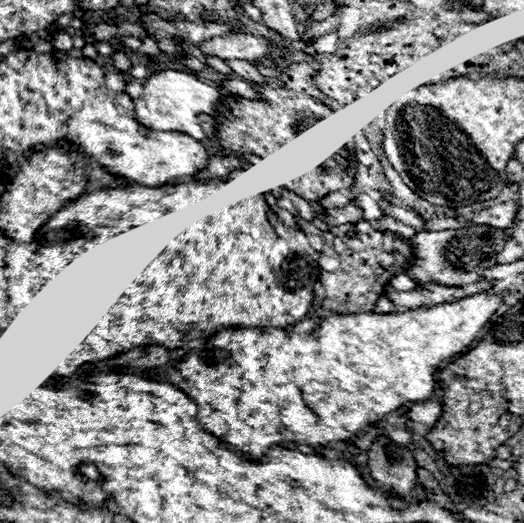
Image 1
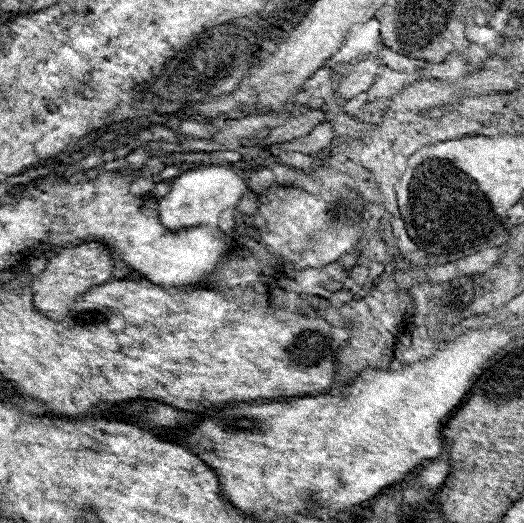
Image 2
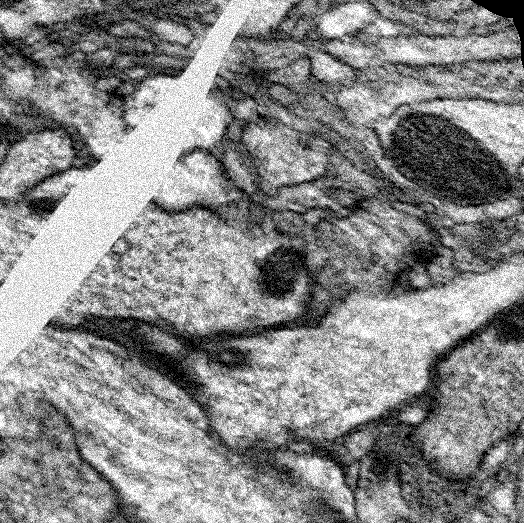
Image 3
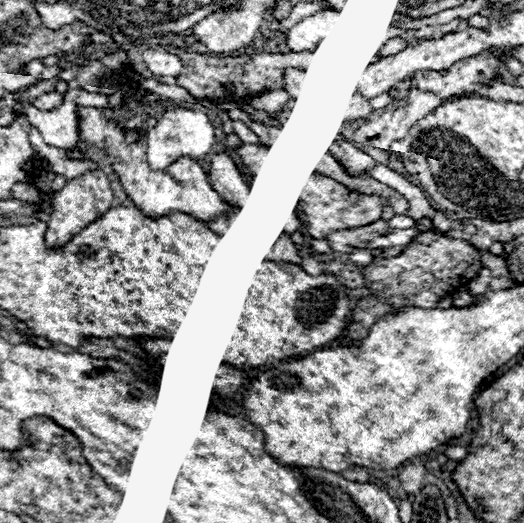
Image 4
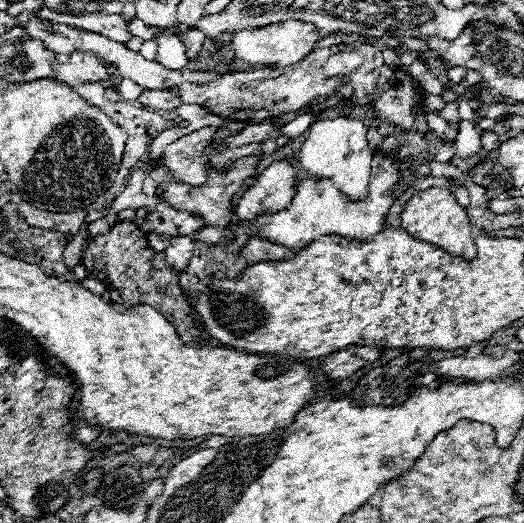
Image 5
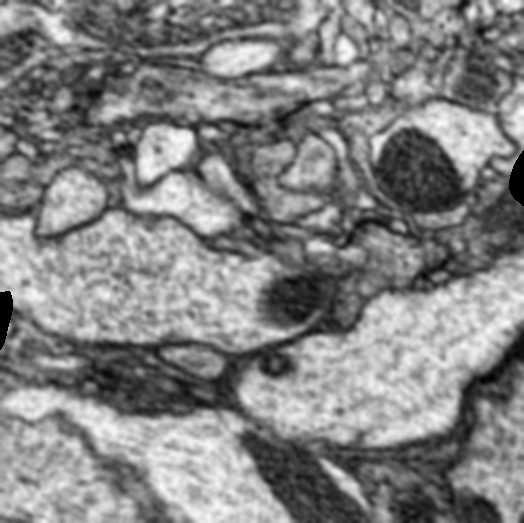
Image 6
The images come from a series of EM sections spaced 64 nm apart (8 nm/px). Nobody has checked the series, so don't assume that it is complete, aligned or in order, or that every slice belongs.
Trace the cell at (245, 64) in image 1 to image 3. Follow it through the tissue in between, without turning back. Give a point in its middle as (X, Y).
(287, 99)

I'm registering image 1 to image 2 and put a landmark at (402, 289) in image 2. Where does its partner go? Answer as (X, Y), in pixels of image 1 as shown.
(406, 234)

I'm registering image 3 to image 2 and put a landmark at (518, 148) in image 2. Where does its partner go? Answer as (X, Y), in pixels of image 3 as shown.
(521, 113)

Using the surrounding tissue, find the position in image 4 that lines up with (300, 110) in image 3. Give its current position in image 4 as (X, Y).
(352, 155)

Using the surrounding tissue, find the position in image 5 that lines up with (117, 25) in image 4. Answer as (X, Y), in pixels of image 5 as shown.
(389, 27)

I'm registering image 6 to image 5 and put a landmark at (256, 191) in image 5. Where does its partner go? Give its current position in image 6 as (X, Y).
(234, 187)

